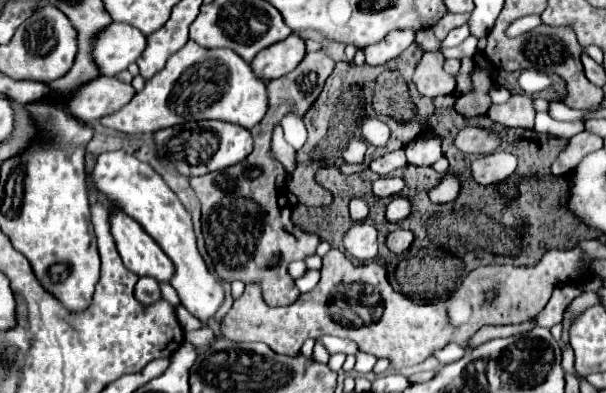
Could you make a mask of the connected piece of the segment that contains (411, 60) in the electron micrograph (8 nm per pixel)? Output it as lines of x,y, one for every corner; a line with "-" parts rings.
412,44
402,56
394,58
388,62
388,70
398,70
404,74
406,82
412,84
412,74
414,74
414,68
418,64
418,52
416,52
416,44

